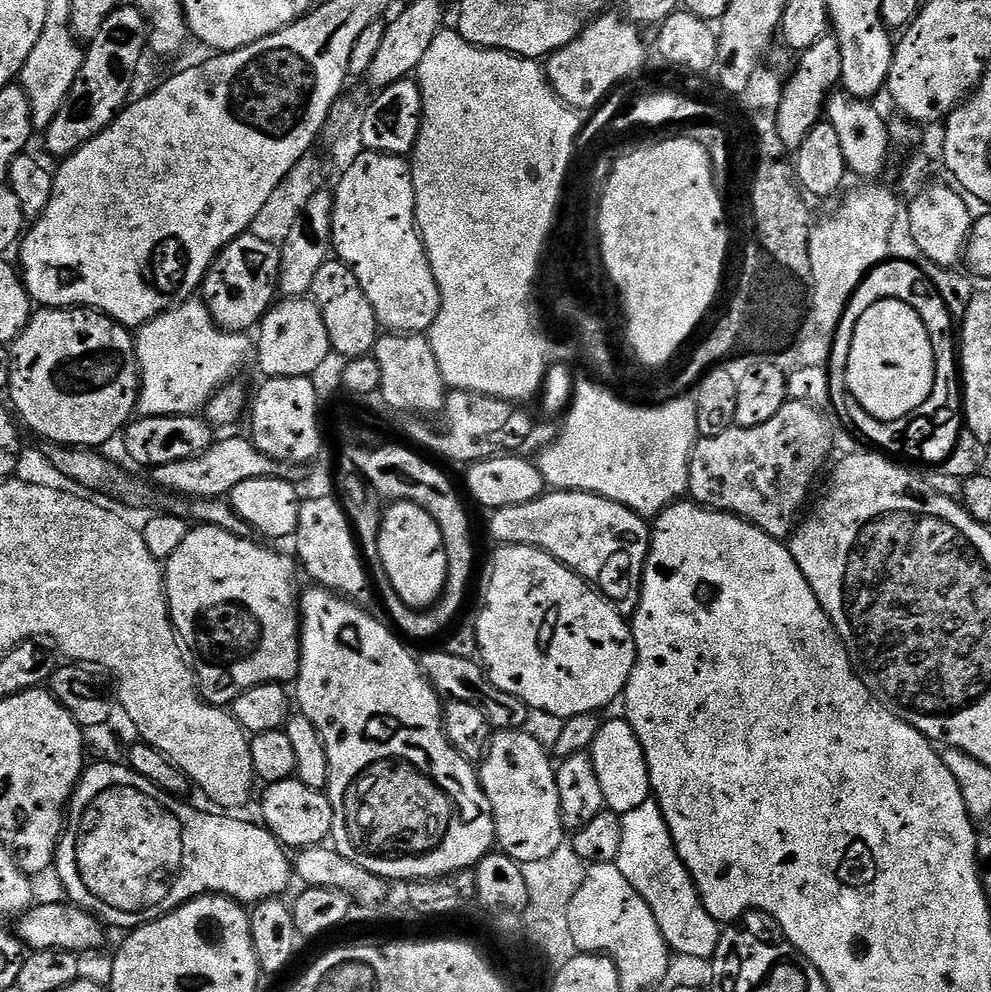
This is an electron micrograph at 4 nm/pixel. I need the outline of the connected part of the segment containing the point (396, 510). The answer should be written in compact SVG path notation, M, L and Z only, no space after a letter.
M398 500L384 508L378 554L386 570L386 578L390 578L390 586L398 590L398 598L402 598L402 602L411 608L427 610L443 597L448 581L446 546L442 542L442 530L438 530L438 522L434 522L434 518L430 518L422 506L408 500Z

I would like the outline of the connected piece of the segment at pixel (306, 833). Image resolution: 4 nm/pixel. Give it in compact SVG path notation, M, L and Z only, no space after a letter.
M295 778L274 782L263 790L264 797L260 800L263 827L274 833L285 849L319 848L331 837L334 810L324 792L310 790L310 786Z

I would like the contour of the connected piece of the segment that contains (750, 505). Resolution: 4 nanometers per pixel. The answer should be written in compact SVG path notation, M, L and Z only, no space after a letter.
M789 399L782 406L782 410L778 410L774 418L762 422L762 426L733 426L722 430L722 434L700 436L692 448L688 496L706 508L741 516L758 530L770 534L770 538L787 541L805 511L804 503L808 500L808 491L811 490L816 475L823 470L828 456L833 455L834 428L833 425L828 425L827 418L819 410L821 409L815 403Z

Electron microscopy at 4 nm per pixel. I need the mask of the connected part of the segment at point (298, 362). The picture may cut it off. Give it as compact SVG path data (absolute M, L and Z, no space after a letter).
M284 298L273 303L258 325L259 332L260 337L254 340L254 364L256 360L264 378L311 377L332 352L326 322L322 322L322 314L311 298Z

